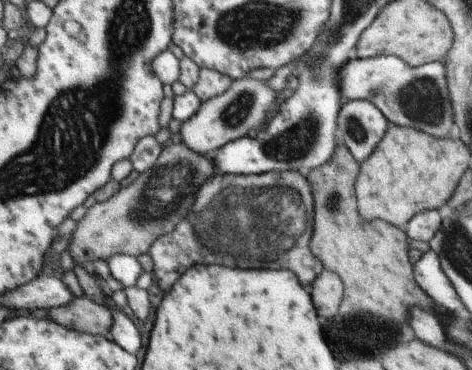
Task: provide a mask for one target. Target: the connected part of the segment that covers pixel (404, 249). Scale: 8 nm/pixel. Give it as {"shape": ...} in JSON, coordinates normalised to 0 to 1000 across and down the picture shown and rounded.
{"shape":[[[720,376],[701,435],[648,470],[646,484],[663,535],[657,676],[686,724],[710,735],[729,762],[729,822],[737,827],[720,822],[720,849],[742,854],[750,843],[784,843],[847,870],[856,865],[864,827],[911,822],[911,805],[877,757],[858,624],[811,595],[778,597],[763,584],[752,516],[763,451],[763,441]]]}

